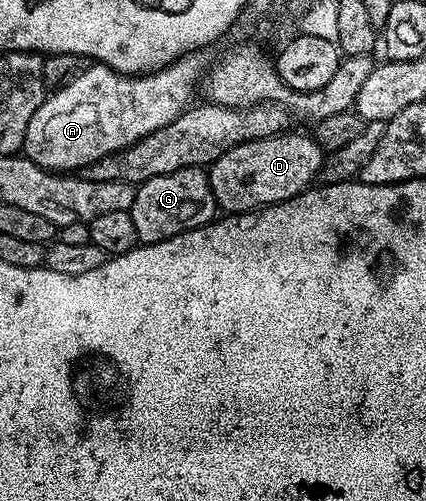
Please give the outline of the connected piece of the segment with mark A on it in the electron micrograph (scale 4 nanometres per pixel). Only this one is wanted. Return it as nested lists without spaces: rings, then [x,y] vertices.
[[[199,52],[184,54],[176,62],[170,62],[163,70],[154,70],[152,74],[142,76],[119,74],[107,66],[93,64],[69,85],[58,87],[44,97],[37,112],[33,112],[33,120],[29,120],[22,153],[30,162],[36,162],[42,170],[79,172],[82,171],[79,170],[82,166],[83,169],[89,168],[107,154],[115,154],[137,144],[145,136],[157,132],[157,128],[165,128],[165,124],[177,120],[177,116],[185,113],[196,101],[195,89],[198,86],[200,89],[201,79],[209,66],[203,56]]]

